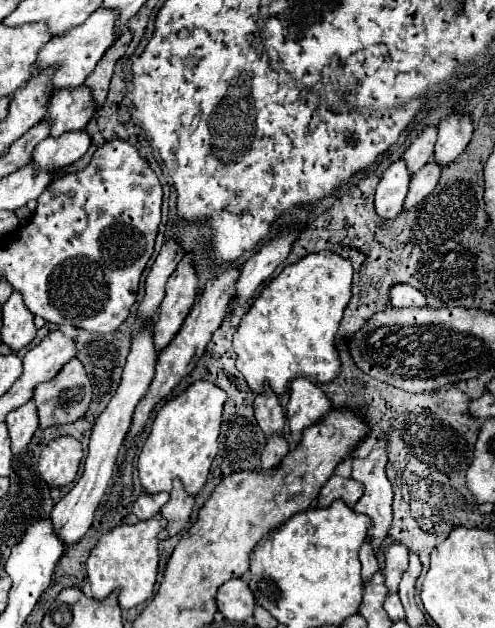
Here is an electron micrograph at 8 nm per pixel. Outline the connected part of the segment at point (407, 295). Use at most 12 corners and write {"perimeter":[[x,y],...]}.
{"perimeter":[[398,283],[390,287],[392,307],[422,307],[418,289]]}

